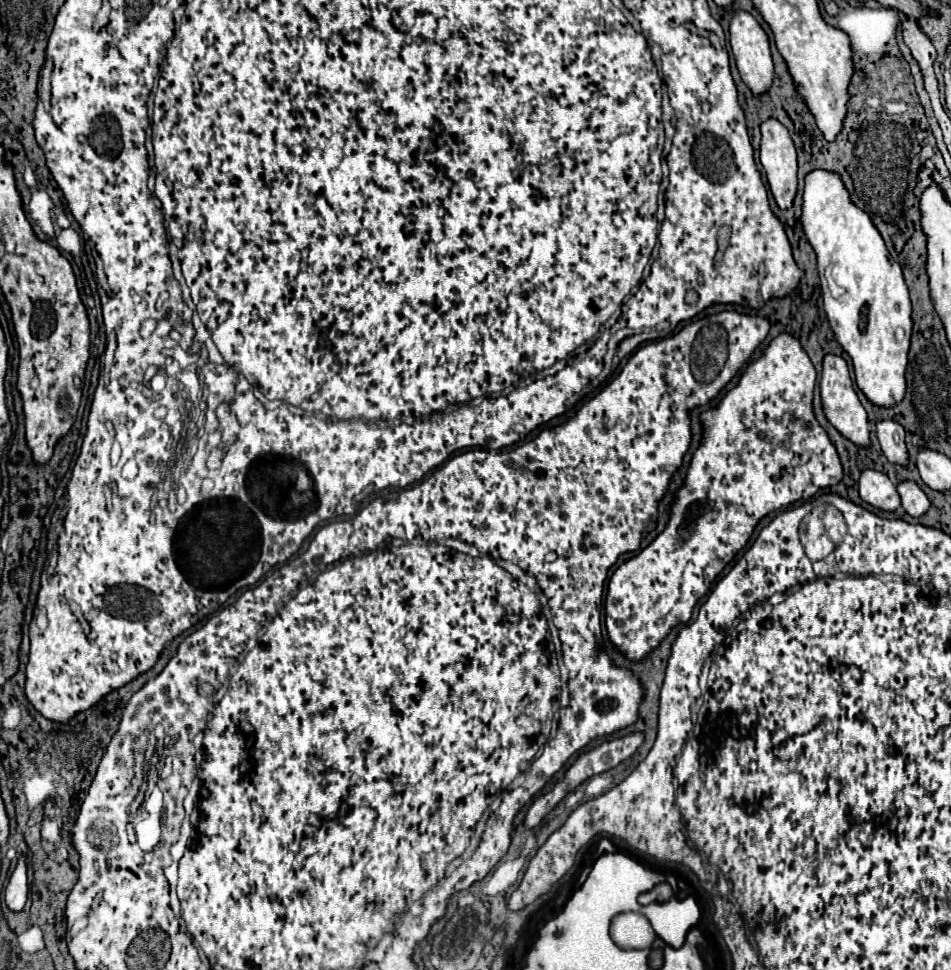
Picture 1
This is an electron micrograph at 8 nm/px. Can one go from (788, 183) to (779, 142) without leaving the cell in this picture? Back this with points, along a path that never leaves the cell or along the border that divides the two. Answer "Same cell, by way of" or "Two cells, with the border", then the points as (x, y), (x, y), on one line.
Same cell, by way of (779, 163)

